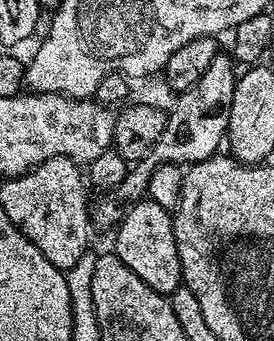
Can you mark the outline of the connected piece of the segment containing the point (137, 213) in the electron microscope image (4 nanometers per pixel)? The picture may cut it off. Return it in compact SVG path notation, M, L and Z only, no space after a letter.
M141 200L131 203L123 211L114 230L116 257L138 276L138 280L142 280L142 284L154 288L154 292L165 296L171 296L184 280L182 260L178 252L172 220L173 215L168 208L151 200Z

